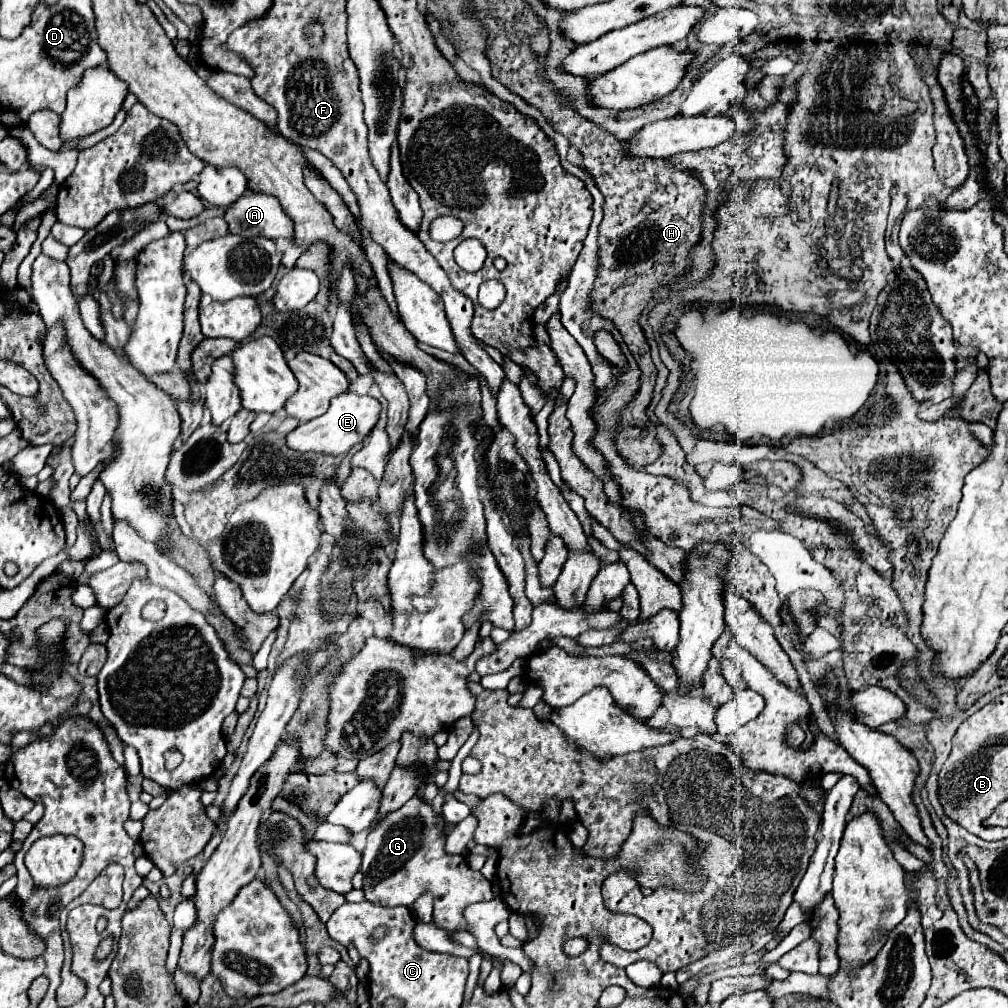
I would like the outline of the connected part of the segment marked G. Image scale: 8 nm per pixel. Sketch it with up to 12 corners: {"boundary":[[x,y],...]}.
{"boundary":[[421,796],[367,834],[369,902],[413,906],[467,930],[493,900],[467,858],[445,852],[445,818]]}

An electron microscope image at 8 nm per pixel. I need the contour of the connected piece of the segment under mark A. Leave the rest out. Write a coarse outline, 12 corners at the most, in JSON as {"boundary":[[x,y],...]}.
{"boundary":[[245,192],[225,214],[231,234],[293,242],[279,200]]}

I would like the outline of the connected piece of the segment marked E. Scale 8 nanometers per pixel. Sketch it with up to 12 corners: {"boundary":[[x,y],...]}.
{"boundary":[[339,394],[289,432],[299,452],[347,454],[379,422],[373,396]]}

